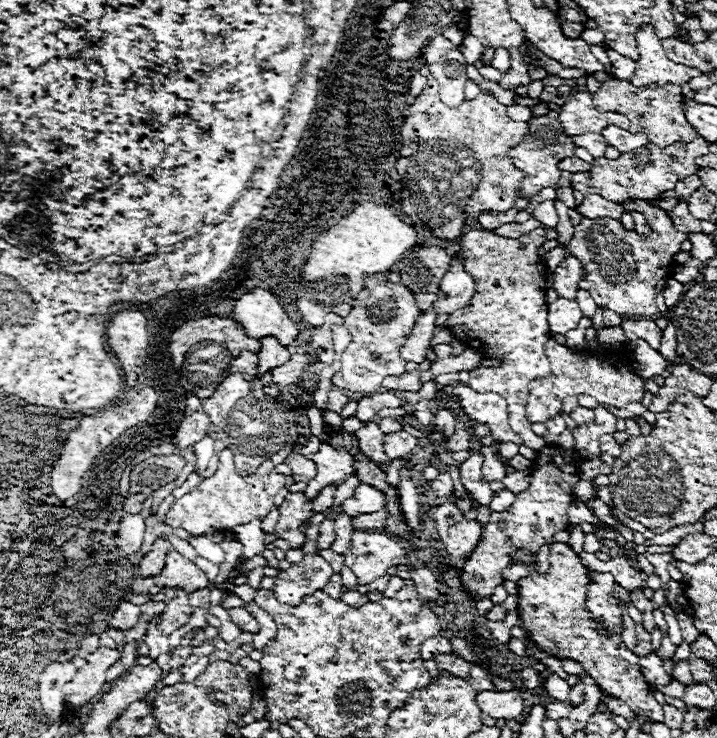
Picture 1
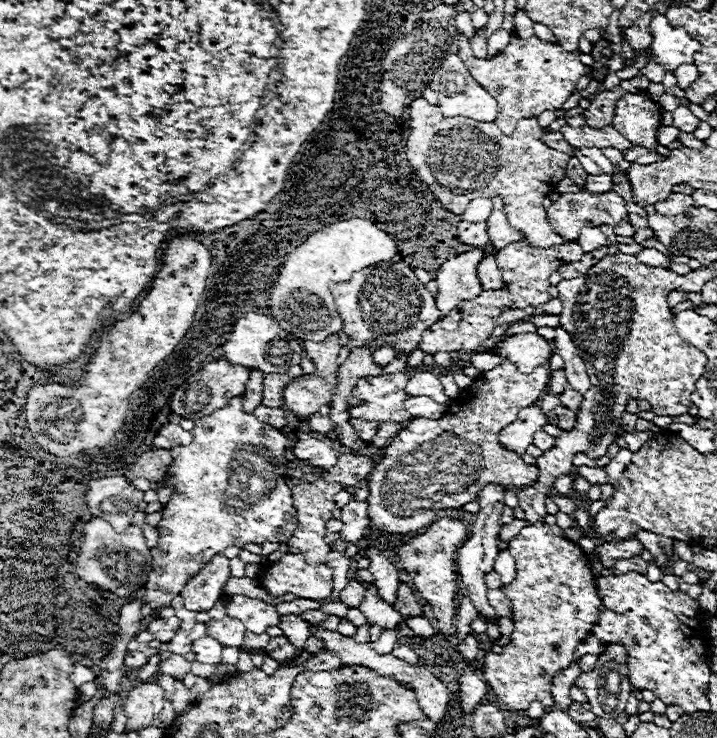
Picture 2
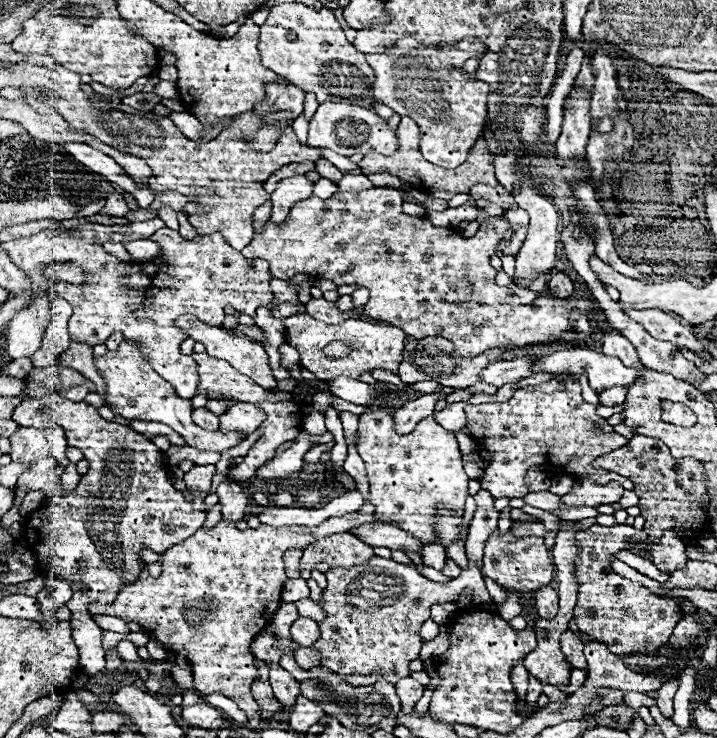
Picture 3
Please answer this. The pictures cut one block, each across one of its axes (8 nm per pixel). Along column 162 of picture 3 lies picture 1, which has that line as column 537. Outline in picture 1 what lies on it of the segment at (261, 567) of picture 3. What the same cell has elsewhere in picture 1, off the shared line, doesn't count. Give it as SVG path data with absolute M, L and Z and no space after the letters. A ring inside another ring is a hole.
M552 542L550 568L544 574L534 568L526 578L518 580L518 626L550 656L580 662L604 694L620 698L632 708L632 712L650 718L652 722L664 722L662 706L656 702L650 684L640 672L638 656L624 646L620 636L596 634L592 628L590 612L584 608L588 584L588 568L578 554L564 542Z

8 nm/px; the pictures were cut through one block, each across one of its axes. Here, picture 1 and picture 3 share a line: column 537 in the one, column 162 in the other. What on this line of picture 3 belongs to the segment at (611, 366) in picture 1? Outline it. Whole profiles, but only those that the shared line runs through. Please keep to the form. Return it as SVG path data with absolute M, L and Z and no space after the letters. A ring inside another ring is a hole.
M122 342L116 352L106 352L106 356L96 358L94 364L98 366L100 374L106 378L106 396L108 396L112 408L118 414L122 414L124 418L168 424L172 430L176 430L188 442L188 446L198 448L198 450L224 452L244 440L238 434L218 434L218 432L206 432L206 430L198 428L190 418L190 414L192 414L190 400L178 398L174 388L166 380L162 380L158 374L154 374L154 370L142 358L142 354L134 342Z

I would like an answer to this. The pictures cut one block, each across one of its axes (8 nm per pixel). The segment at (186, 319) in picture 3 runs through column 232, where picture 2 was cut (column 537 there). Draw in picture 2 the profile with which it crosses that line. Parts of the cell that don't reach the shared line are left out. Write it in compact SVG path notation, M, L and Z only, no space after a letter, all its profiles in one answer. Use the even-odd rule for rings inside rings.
M532 332L508 336L496 348L498 356L510 360L524 374L532 374L532 370L536 370L538 366L548 366L552 352L554 352L554 344Z

